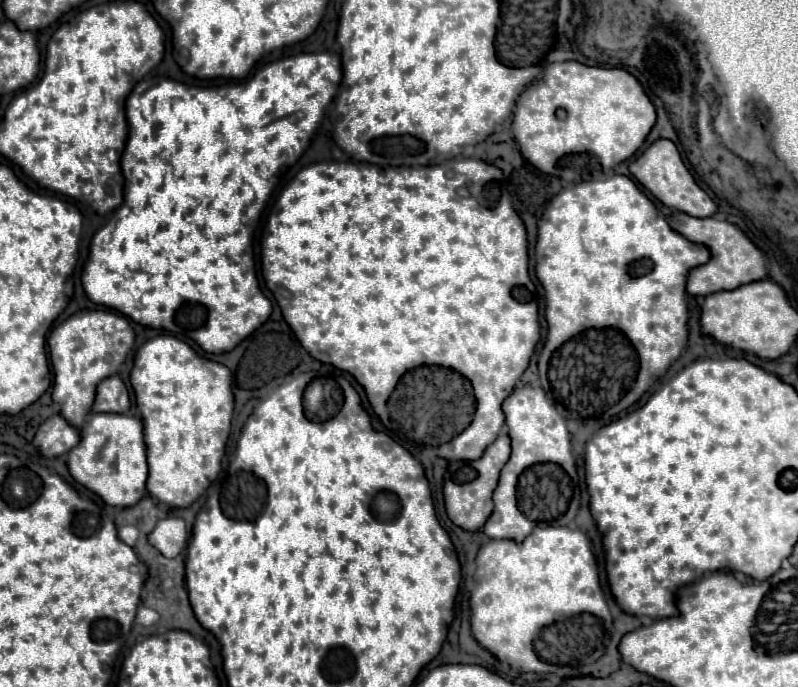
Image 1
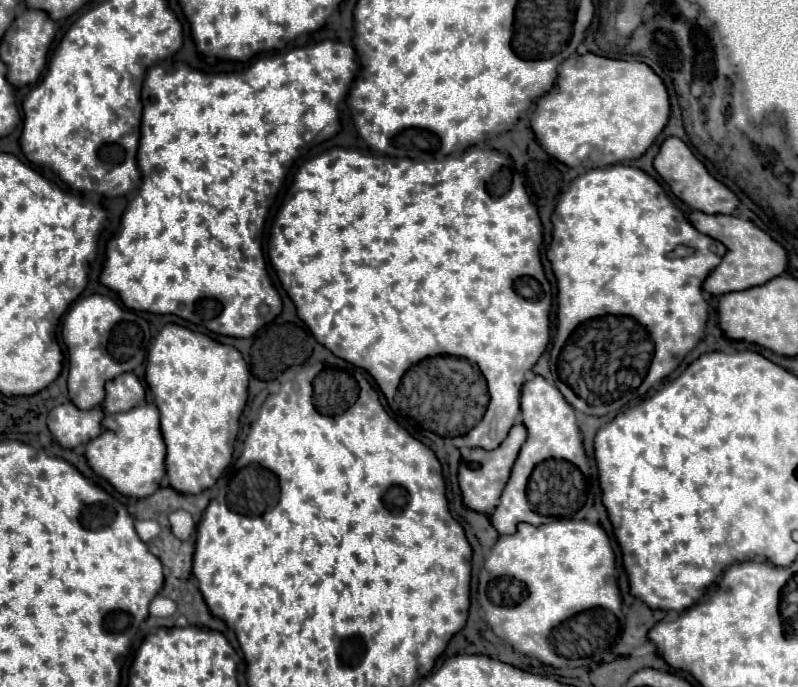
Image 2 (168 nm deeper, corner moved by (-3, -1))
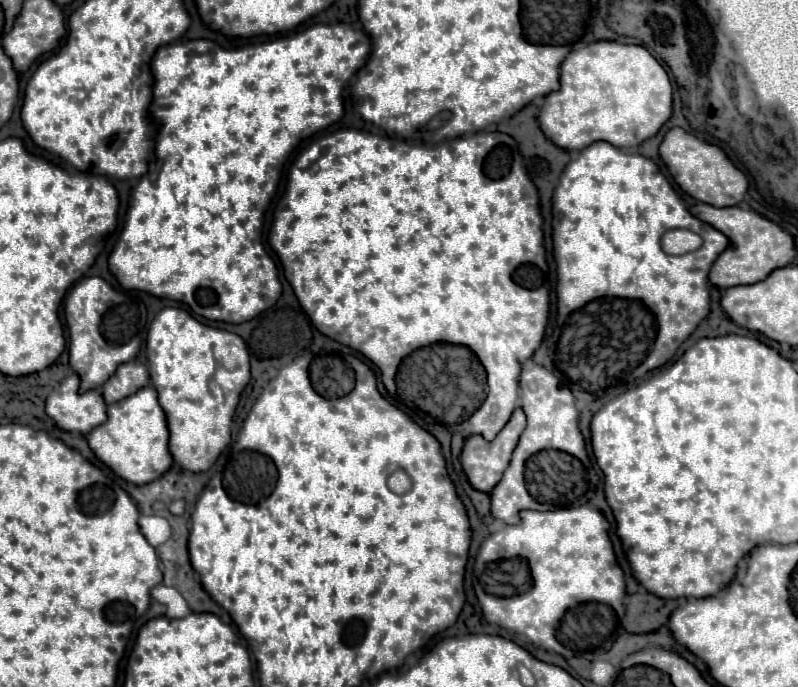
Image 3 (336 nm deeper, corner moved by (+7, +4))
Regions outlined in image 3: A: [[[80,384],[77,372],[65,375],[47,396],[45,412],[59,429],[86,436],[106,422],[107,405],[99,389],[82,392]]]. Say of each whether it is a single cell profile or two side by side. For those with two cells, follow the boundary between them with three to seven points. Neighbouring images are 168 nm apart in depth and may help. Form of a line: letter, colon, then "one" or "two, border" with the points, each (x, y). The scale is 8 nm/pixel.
A: one

